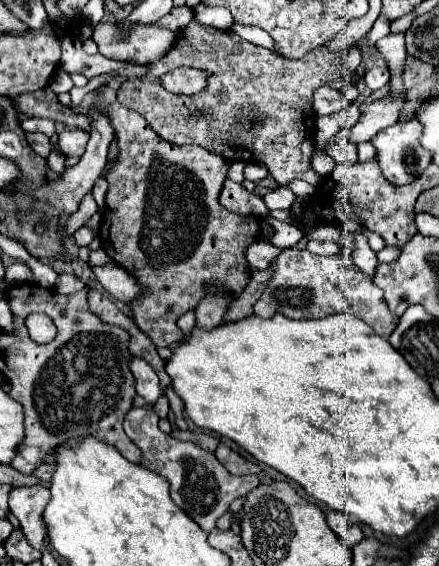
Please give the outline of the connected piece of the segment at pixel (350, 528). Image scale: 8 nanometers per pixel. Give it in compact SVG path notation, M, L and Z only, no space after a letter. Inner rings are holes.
M327 511L327 523L329 527L339 535L341 543L347 545L349 549L353 549L359 541L365 539L359 523L355 523L353 519L349 519L345 513L337 513L337 511Z

